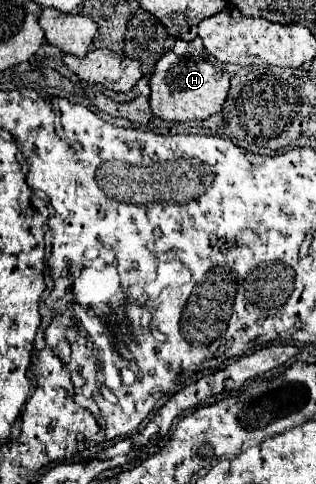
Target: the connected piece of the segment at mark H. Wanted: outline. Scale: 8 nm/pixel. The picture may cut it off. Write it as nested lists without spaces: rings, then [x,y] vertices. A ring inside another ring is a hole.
[[[166,52],[154,68],[150,90],[150,108],[154,116],[178,122],[206,120],[222,110],[230,90],[230,74],[214,68],[206,58],[176,56],[174,52]]]

